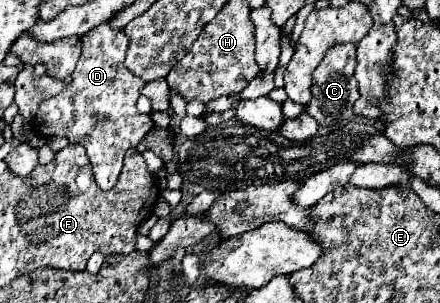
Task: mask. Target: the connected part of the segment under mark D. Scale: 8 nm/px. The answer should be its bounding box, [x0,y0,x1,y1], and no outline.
[33,23,155,191]

